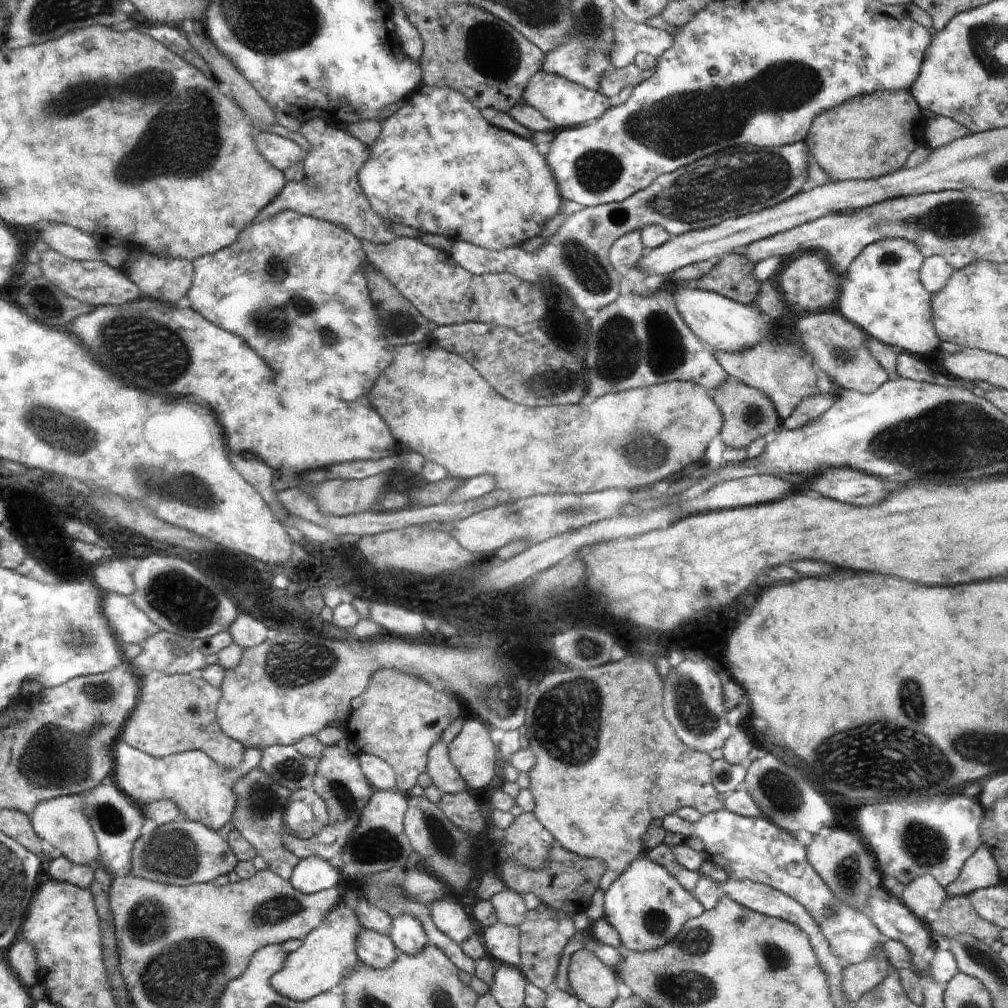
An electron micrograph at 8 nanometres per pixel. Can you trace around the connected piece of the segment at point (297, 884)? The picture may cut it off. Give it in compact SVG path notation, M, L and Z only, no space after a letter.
M312 855L300 860L289 881L296 890L314 894L338 885L341 874L322 857Z

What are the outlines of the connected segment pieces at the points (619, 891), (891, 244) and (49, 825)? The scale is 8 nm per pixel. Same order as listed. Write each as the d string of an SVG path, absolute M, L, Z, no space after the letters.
M645 854L638 857L631 866L605 890L603 918L618 932L621 944L635 953L647 953L662 948L670 942L681 926L690 918L700 916L705 908L690 891L687 891L663 866L652 862Z
M882 239L868 245L849 266L847 278L842 280L841 293L835 310L858 325L872 339L895 346L902 352L913 353L924 360L938 353L941 340L933 325L931 294L922 286L919 270L925 257L913 242L906 239Z
M86 794L66 795L41 803L31 815L28 815L40 838L46 840L56 850L60 850L64 857L77 865L92 864L96 862L98 856L99 846L96 846L95 831L85 813L85 798Z

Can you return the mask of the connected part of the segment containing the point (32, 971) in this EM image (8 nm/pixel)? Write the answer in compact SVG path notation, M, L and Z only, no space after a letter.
M21 938L7 949L9 965L16 971L16 976L29 989L39 983L39 965L36 962L35 948Z

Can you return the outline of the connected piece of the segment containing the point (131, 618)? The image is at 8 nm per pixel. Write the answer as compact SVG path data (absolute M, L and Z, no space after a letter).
M109 592L104 594L104 616L124 644L139 644L158 631L157 626L133 605L129 596Z

